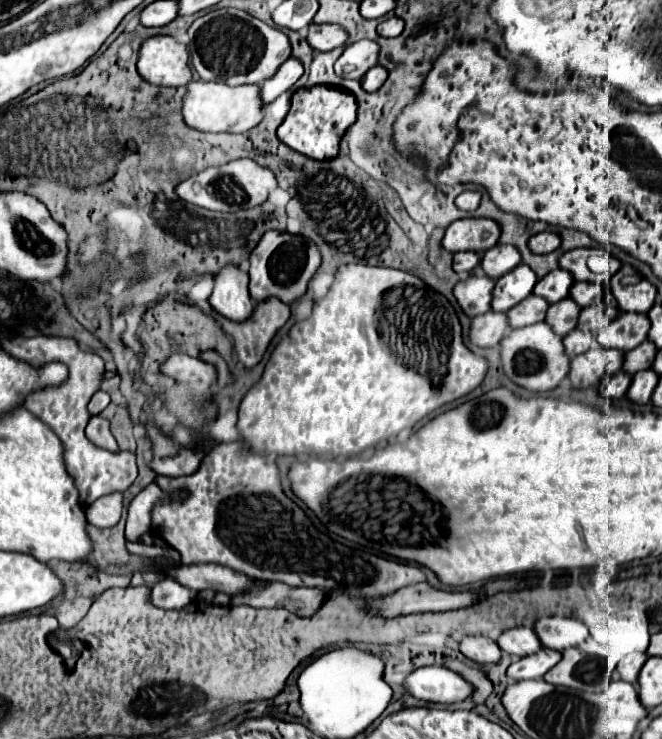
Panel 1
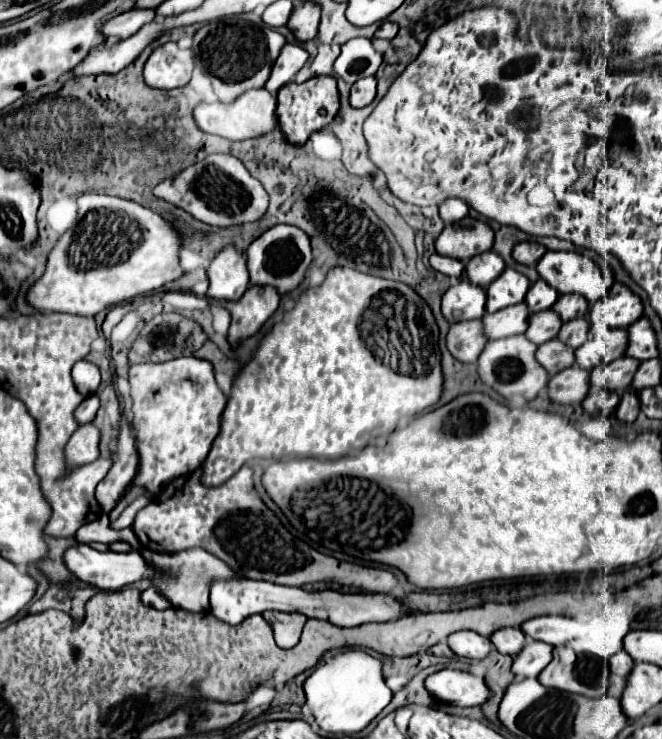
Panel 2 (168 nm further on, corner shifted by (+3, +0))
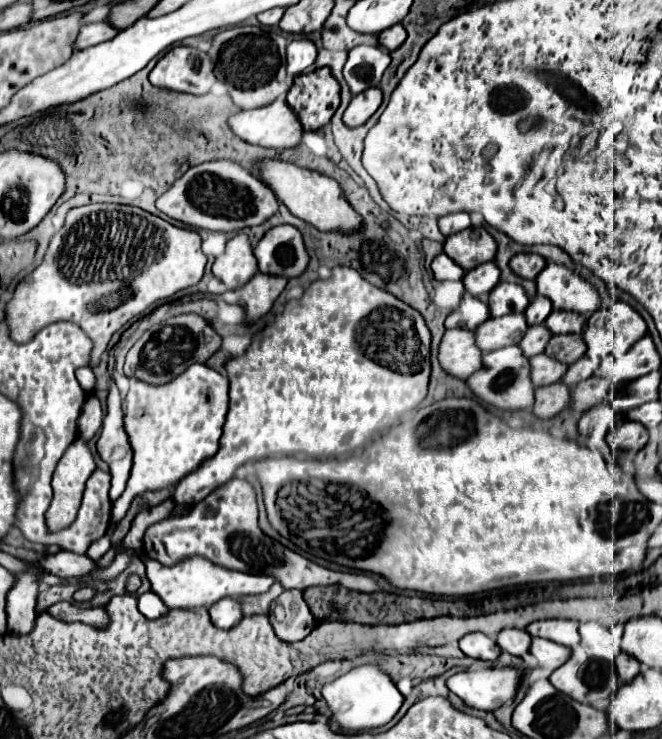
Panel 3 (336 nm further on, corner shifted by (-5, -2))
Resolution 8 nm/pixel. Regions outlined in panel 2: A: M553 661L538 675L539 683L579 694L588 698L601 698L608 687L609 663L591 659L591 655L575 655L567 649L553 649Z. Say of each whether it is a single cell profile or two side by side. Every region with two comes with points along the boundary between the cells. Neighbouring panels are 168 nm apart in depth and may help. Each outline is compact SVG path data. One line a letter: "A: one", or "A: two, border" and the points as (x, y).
A: one

